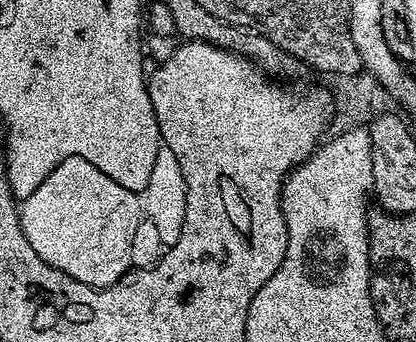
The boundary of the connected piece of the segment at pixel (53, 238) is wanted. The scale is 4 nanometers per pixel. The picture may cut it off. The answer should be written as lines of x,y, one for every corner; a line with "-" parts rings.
63,154
47,174
43,174
43,182
29,196
18,203
19,223
25,232
25,240
45,264
65,272
65,276
73,276
81,284
94,290
115,290
115,286
123,286
126,278
139,278
139,274
148,271
133,260
135,236
143,224
151,224
165,240
157,240
157,244
167,244
169,248
178,246
185,233
186,198
189,188
186,186
161,186
159,182
143,182
143,186
126,186
119,178
106,171
92,158
83,154

